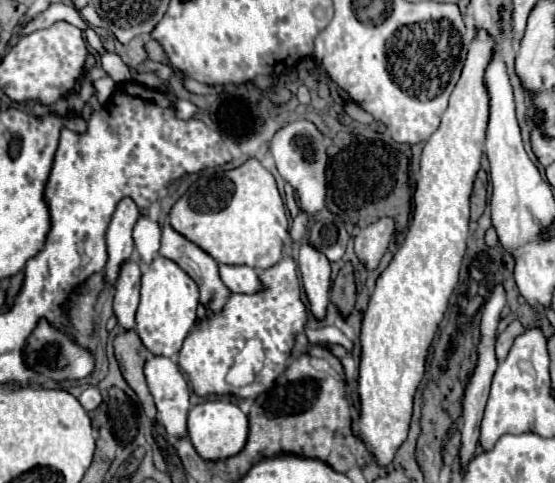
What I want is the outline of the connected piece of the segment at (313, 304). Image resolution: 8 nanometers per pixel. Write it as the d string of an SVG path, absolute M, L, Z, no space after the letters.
M305 241L301 245L301 251L299 251L299 271L301 271L303 289L305 289L307 299L309 299L309 313L317 321L323 321L327 315L329 289L331 289L329 261L325 255L315 251Z

